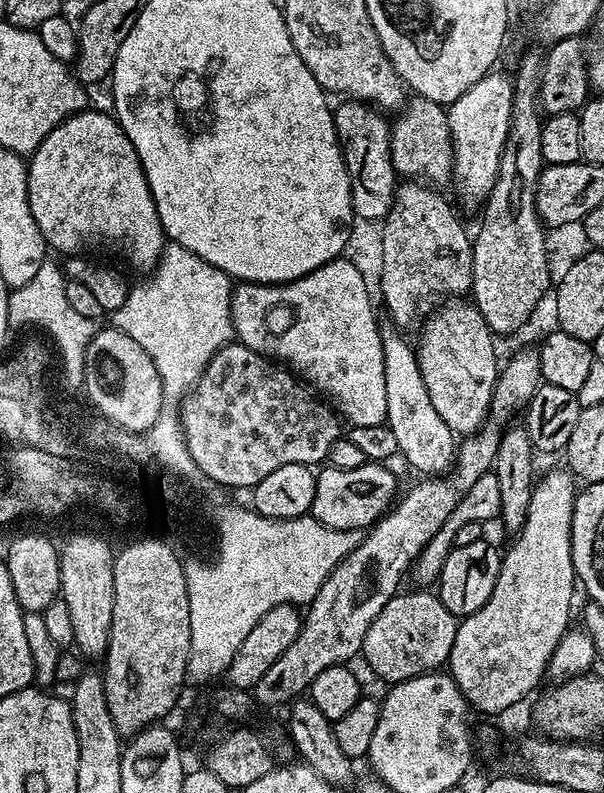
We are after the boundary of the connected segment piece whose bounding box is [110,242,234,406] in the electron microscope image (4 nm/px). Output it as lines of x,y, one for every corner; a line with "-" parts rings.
171,242
165,243
160,260
155,268
151,269
149,276
152,277
141,288
129,287
126,302
118,306
116,312
111,313
110,324
122,334
134,338
134,342
138,342
138,346
142,346
142,350
150,354
162,378
165,405
176,406
196,385
212,355
220,348
233,343
231,298
234,281
216,266
210,266
210,262
198,258
198,254
186,250
186,246

